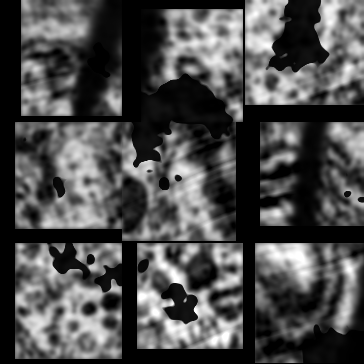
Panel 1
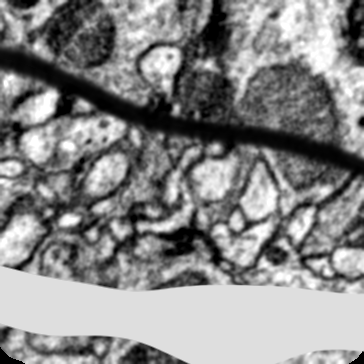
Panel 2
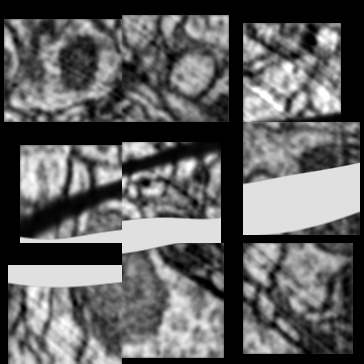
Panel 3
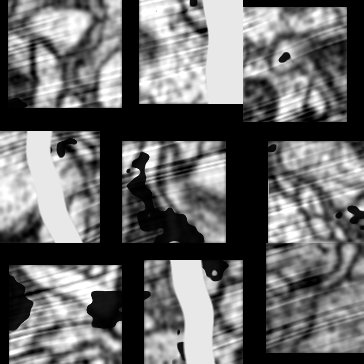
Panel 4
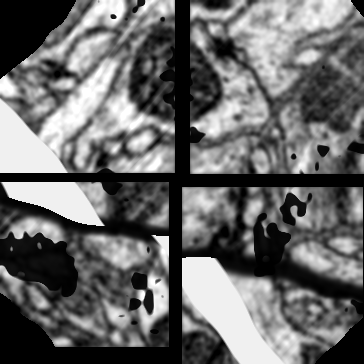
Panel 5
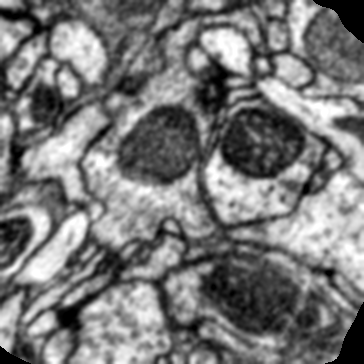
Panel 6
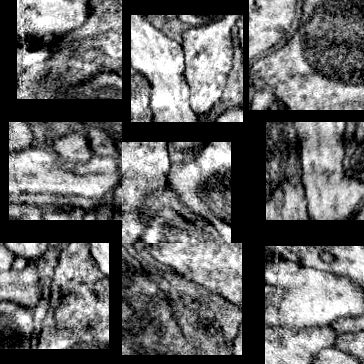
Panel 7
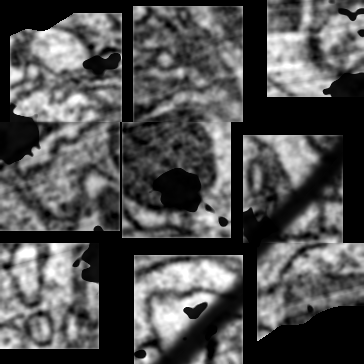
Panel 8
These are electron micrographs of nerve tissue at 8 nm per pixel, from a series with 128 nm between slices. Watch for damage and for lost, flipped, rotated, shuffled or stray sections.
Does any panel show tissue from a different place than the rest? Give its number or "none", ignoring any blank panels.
1

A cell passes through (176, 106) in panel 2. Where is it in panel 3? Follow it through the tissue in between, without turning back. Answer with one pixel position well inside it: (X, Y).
(265, 306)

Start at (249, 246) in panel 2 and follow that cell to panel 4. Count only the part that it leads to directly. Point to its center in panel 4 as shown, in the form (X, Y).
(49, 72)

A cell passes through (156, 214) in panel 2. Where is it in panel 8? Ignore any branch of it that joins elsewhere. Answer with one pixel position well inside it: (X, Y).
(96, 26)

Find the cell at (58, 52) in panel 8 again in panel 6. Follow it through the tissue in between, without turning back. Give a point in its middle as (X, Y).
(72, 42)

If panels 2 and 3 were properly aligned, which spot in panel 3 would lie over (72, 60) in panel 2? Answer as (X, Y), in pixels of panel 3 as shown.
(328, 148)

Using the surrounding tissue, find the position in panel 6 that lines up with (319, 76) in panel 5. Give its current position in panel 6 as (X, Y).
(291, 279)

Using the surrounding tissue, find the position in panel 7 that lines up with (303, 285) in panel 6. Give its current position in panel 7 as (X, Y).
(28, 64)

